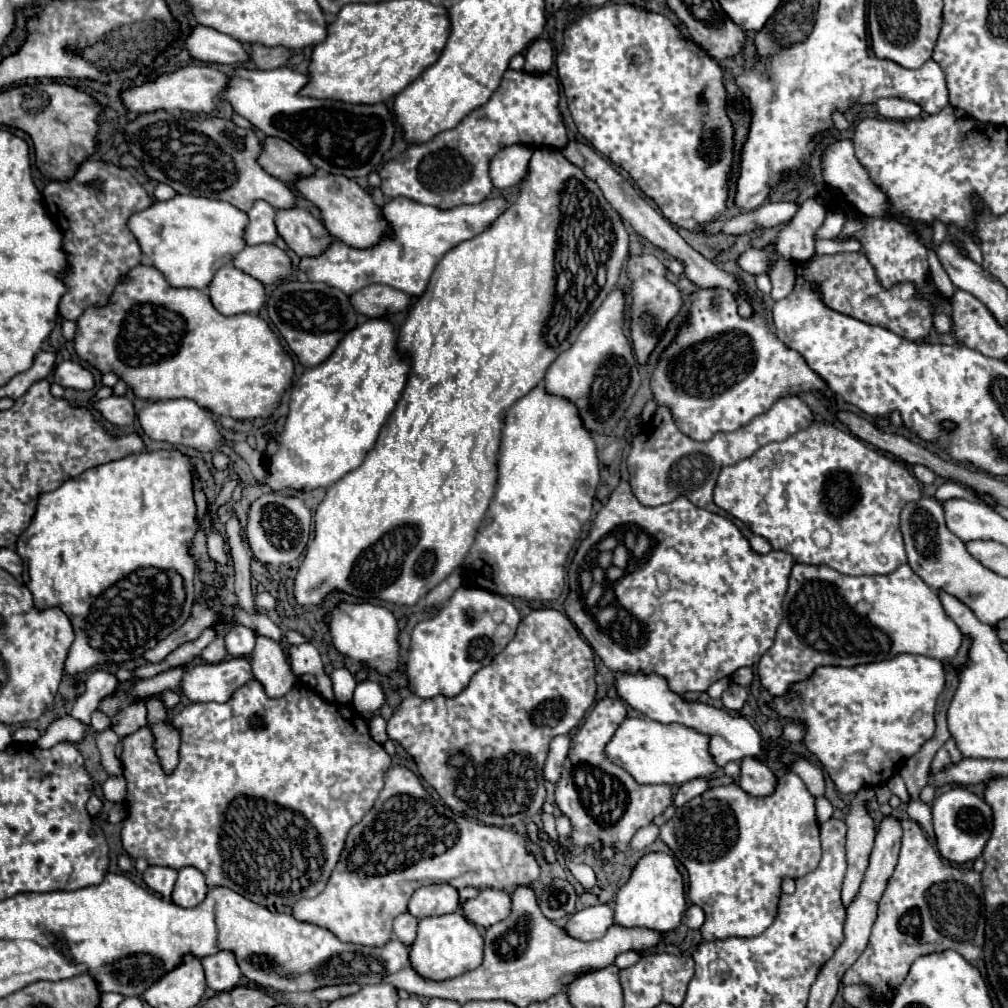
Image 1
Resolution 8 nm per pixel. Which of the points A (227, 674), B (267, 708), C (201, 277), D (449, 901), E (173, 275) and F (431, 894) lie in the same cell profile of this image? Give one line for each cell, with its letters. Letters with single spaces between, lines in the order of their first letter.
A
B
C E
D F

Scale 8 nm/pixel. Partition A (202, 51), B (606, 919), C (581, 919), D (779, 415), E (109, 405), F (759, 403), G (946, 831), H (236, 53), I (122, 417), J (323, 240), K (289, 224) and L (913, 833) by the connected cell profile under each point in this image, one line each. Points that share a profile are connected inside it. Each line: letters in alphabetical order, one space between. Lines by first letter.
A H
B C
D
E I
F
G
J K
L

